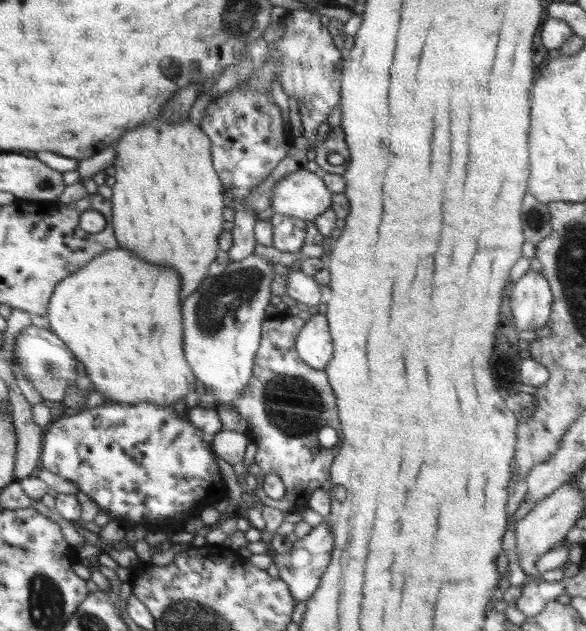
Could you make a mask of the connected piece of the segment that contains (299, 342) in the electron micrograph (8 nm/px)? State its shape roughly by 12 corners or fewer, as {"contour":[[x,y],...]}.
{"contour":[[325,314],[306,316],[296,338],[303,363],[324,370],[333,343]]}

